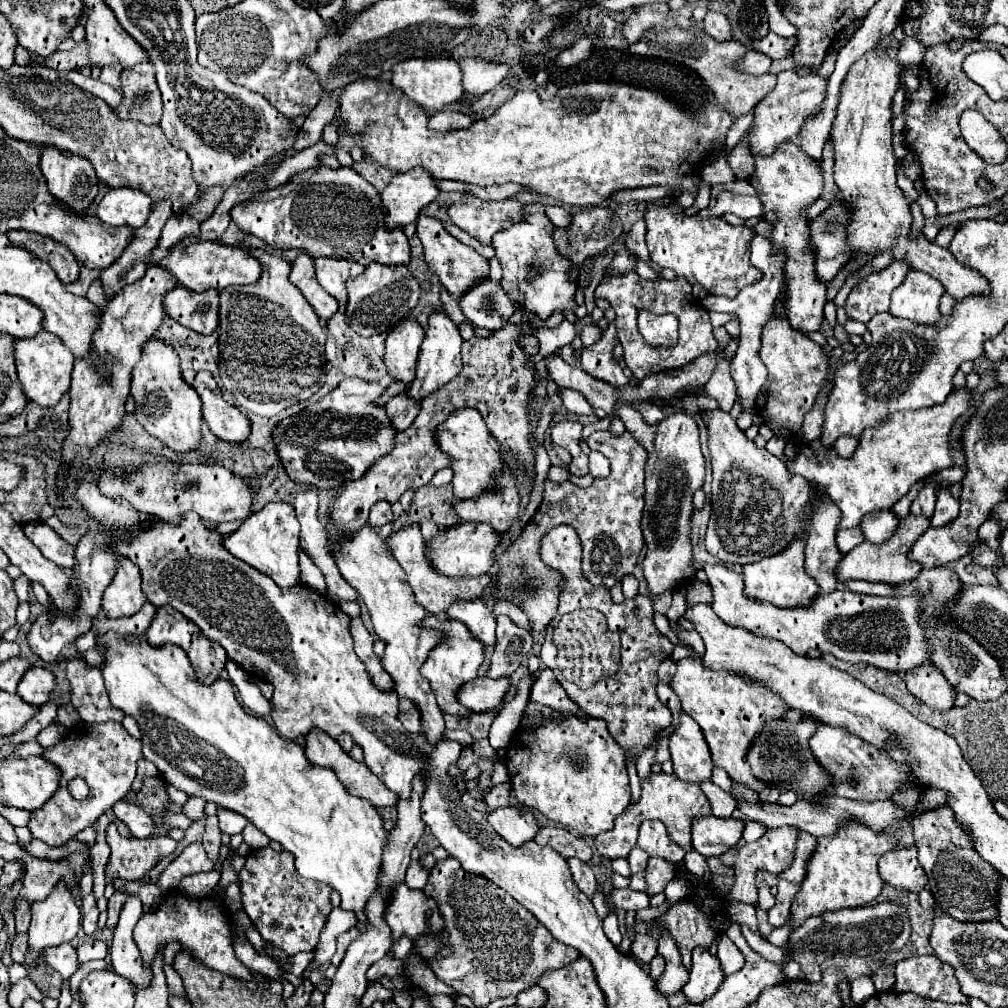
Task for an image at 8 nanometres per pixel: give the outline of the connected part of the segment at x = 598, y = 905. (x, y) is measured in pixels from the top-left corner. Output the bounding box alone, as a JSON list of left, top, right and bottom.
[593,893,609,919]

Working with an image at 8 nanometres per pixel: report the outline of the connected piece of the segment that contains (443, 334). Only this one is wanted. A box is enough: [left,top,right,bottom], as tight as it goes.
[409,311,461,397]

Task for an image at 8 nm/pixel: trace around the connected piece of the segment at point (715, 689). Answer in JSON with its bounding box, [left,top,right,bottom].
[671,657,787,793]

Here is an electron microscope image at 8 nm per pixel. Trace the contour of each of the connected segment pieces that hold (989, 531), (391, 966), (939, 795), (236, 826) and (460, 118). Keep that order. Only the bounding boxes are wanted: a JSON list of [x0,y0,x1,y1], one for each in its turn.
[[979,519,1001,545],[367,957,403,981],[917,789,949,811],[217,809,247,835],[429,111,473,131]]

